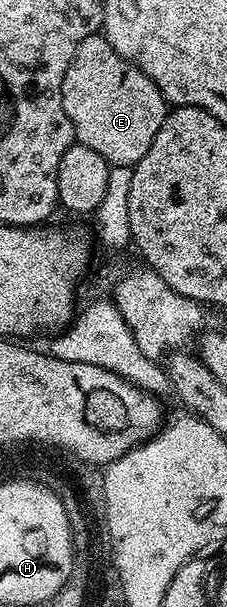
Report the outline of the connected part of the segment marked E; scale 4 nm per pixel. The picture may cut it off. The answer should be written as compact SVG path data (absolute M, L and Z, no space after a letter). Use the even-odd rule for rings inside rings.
M101 34L79 42L75 58L67 66L61 93L76 143L91 146L110 166L118 168L132 168L141 161L167 115L167 101L159 86L143 70L124 60Z

